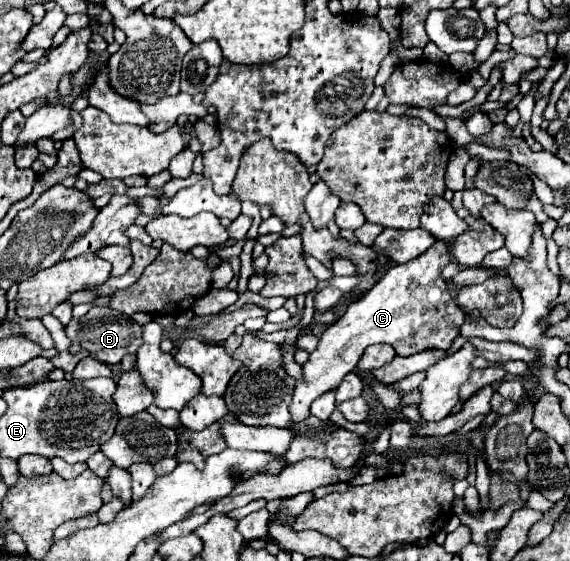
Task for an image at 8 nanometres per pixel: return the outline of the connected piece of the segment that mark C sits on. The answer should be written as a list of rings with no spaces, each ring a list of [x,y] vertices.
[[[436,242],[420,258],[406,264],[392,266],[366,294],[352,300],[342,318],[338,318],[320,338],[318,348],[302,366],[304,380],[296,382],[292,398],[292,420],[300,422],[310,414],[310,404],[320,394],[340,386],[342,378],[356,370],[360,356],[370,344],[390,344],[398,356],[412,356],[422,350],[448,350],[460,326],[464,324],[464,310],[452,298],[446,280],[440,276],[442,268],[452,260],[446,242]]]

